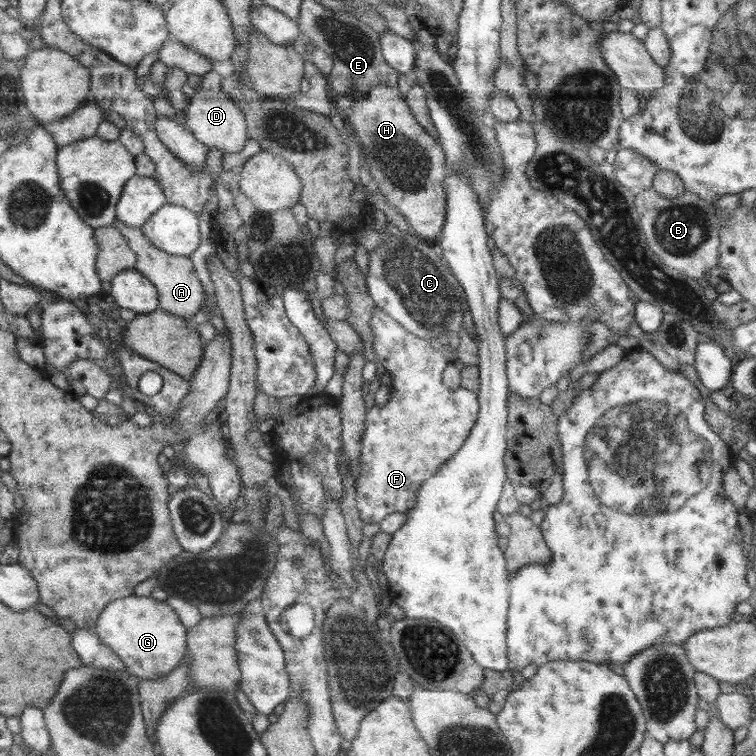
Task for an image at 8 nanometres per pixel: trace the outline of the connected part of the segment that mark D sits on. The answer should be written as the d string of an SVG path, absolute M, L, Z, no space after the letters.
M216 90L197 92L186 109L186 114L188 127L194 131L198 140L204 141L212 148L236 154L246 148L251 138L244 110L232 100L227 92Z

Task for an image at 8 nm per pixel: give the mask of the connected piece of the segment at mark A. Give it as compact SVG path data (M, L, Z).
M118 220L115 225L128 237L132 248L138 253L139 263L137 269L150 278L152 282L155 282L159 288L161 308L164 311L190 321L192 316L196 316L198 312L204 310L207 298L206 290L204 290L202 280L198 278L198 270L196 270L196 266L194 266L194 262L190 257L176 256L162 248L158 248L158 246L152 244L152 240L148 238L143 229L128 226L122 220Z

